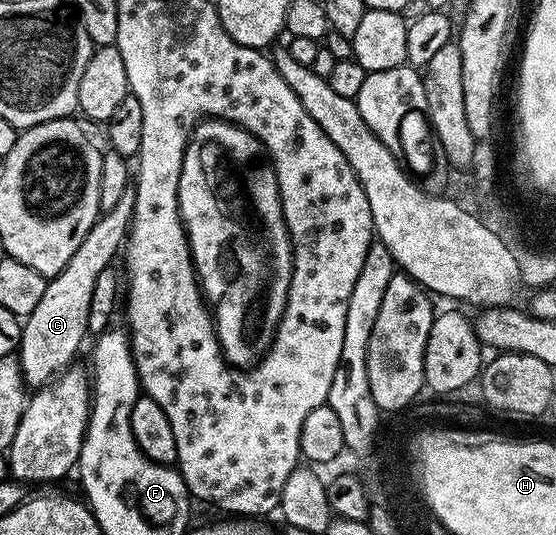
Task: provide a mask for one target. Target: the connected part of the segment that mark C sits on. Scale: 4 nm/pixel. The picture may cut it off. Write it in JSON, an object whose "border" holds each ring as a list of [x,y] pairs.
{"border":[[[130,187],[123,191],[123,196],[119,198],[119,203],[115,203],[115,207],[111,207],[111,211],[102,213],[97,218],[97,222],[91,227],[91,231],[87,231],[87,235],[83,239],[83,243],[79,243],[79,248],[75,250],[75,255],[71,255],[71,259],[67,259],[67,267],[63,267],[63,271],[59,271],[55,276],[48,278],[45,282],[45,290],[43,291],[43,299],[39,299],[35,311],[31,311],[29,317],[24,318],[21,326],[21,348],[19,356],[21,358],[21,374],[25,377],[26,386],[44,387],[50,381],[61,376],[66,369],[74,364],[73,361],[77,357],[77,352],[81,349],[85,337],[89,333],[87,327],[87,311],[91,307],[91,294],[95,288],[95,282],[99,280],[99,274],[104,269],[110,268],[114,264],[113,260],[118,260],[119,254],[122,252],[123,246],[129,236],[129,227],[133,224],[133,208],[135,207],[136,188]]]}

